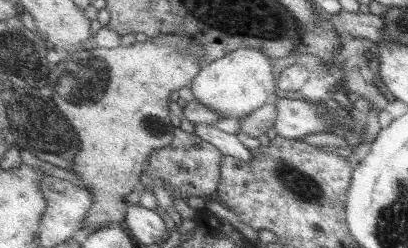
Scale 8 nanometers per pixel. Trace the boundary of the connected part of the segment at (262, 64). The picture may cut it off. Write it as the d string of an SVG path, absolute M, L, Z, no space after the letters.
M241 48L217 62L206 64L195 78L192 91L196 99L223 117L243 119L276 98L280 84L273 60L263 50Z

